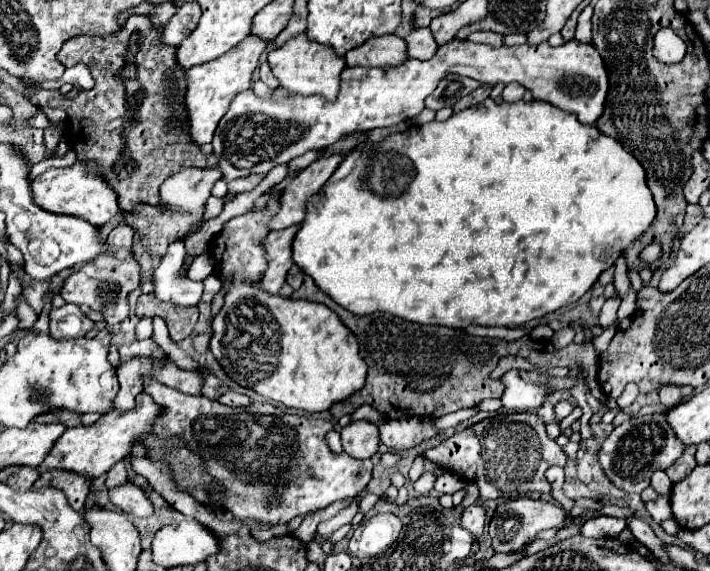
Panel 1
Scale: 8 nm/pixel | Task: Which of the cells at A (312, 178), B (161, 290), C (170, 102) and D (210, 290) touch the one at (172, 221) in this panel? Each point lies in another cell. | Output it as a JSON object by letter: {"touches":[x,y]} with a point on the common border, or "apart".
{"A":"apart","B":{"touches":[169,246]},"C":{"touches":[162,182]},"D":"apart"}

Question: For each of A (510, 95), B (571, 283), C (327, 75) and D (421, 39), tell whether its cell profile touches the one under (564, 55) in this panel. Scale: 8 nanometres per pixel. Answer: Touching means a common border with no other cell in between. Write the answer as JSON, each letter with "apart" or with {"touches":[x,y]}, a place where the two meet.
{"A":{"touches":[517,82]},"B":{"touches":[564,110]},"C":{"touches":[317,93]},"D":{"touches":[425,59]}}

